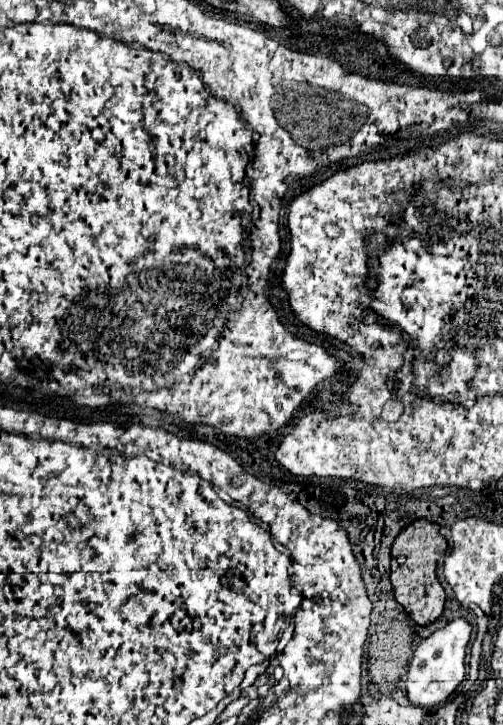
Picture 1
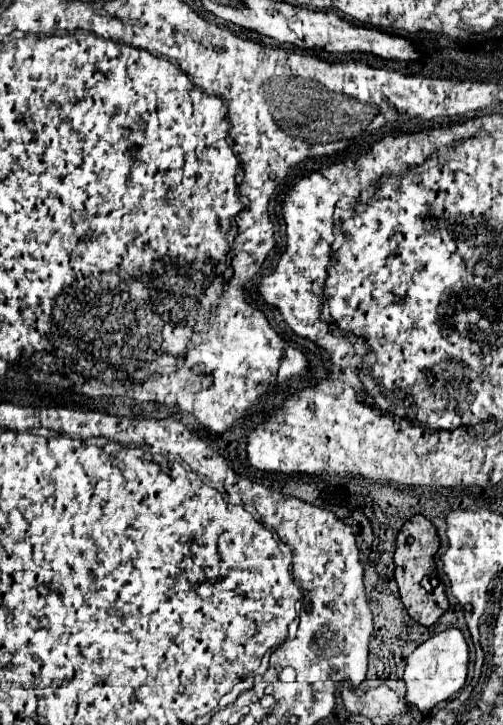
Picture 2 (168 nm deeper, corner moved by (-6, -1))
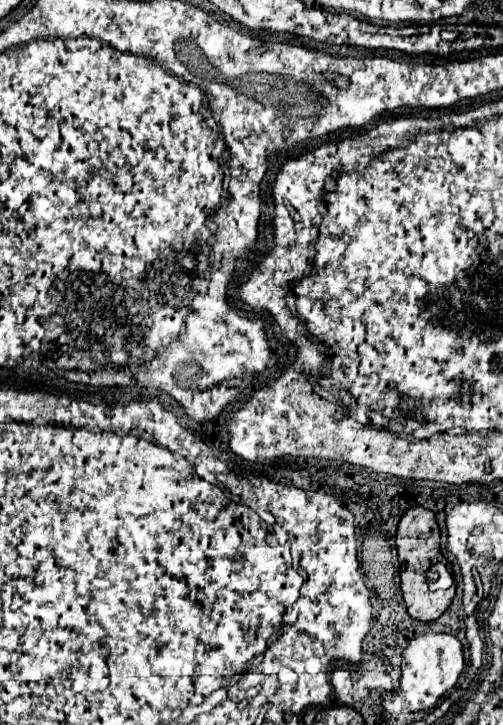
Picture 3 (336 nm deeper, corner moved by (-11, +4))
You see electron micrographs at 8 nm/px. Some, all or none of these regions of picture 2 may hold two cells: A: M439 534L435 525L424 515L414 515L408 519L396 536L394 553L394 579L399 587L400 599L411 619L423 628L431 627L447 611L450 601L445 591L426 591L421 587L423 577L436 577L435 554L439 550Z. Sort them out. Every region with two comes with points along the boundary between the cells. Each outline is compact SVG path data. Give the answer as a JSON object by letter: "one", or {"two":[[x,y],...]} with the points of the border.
{"A":"one"}

